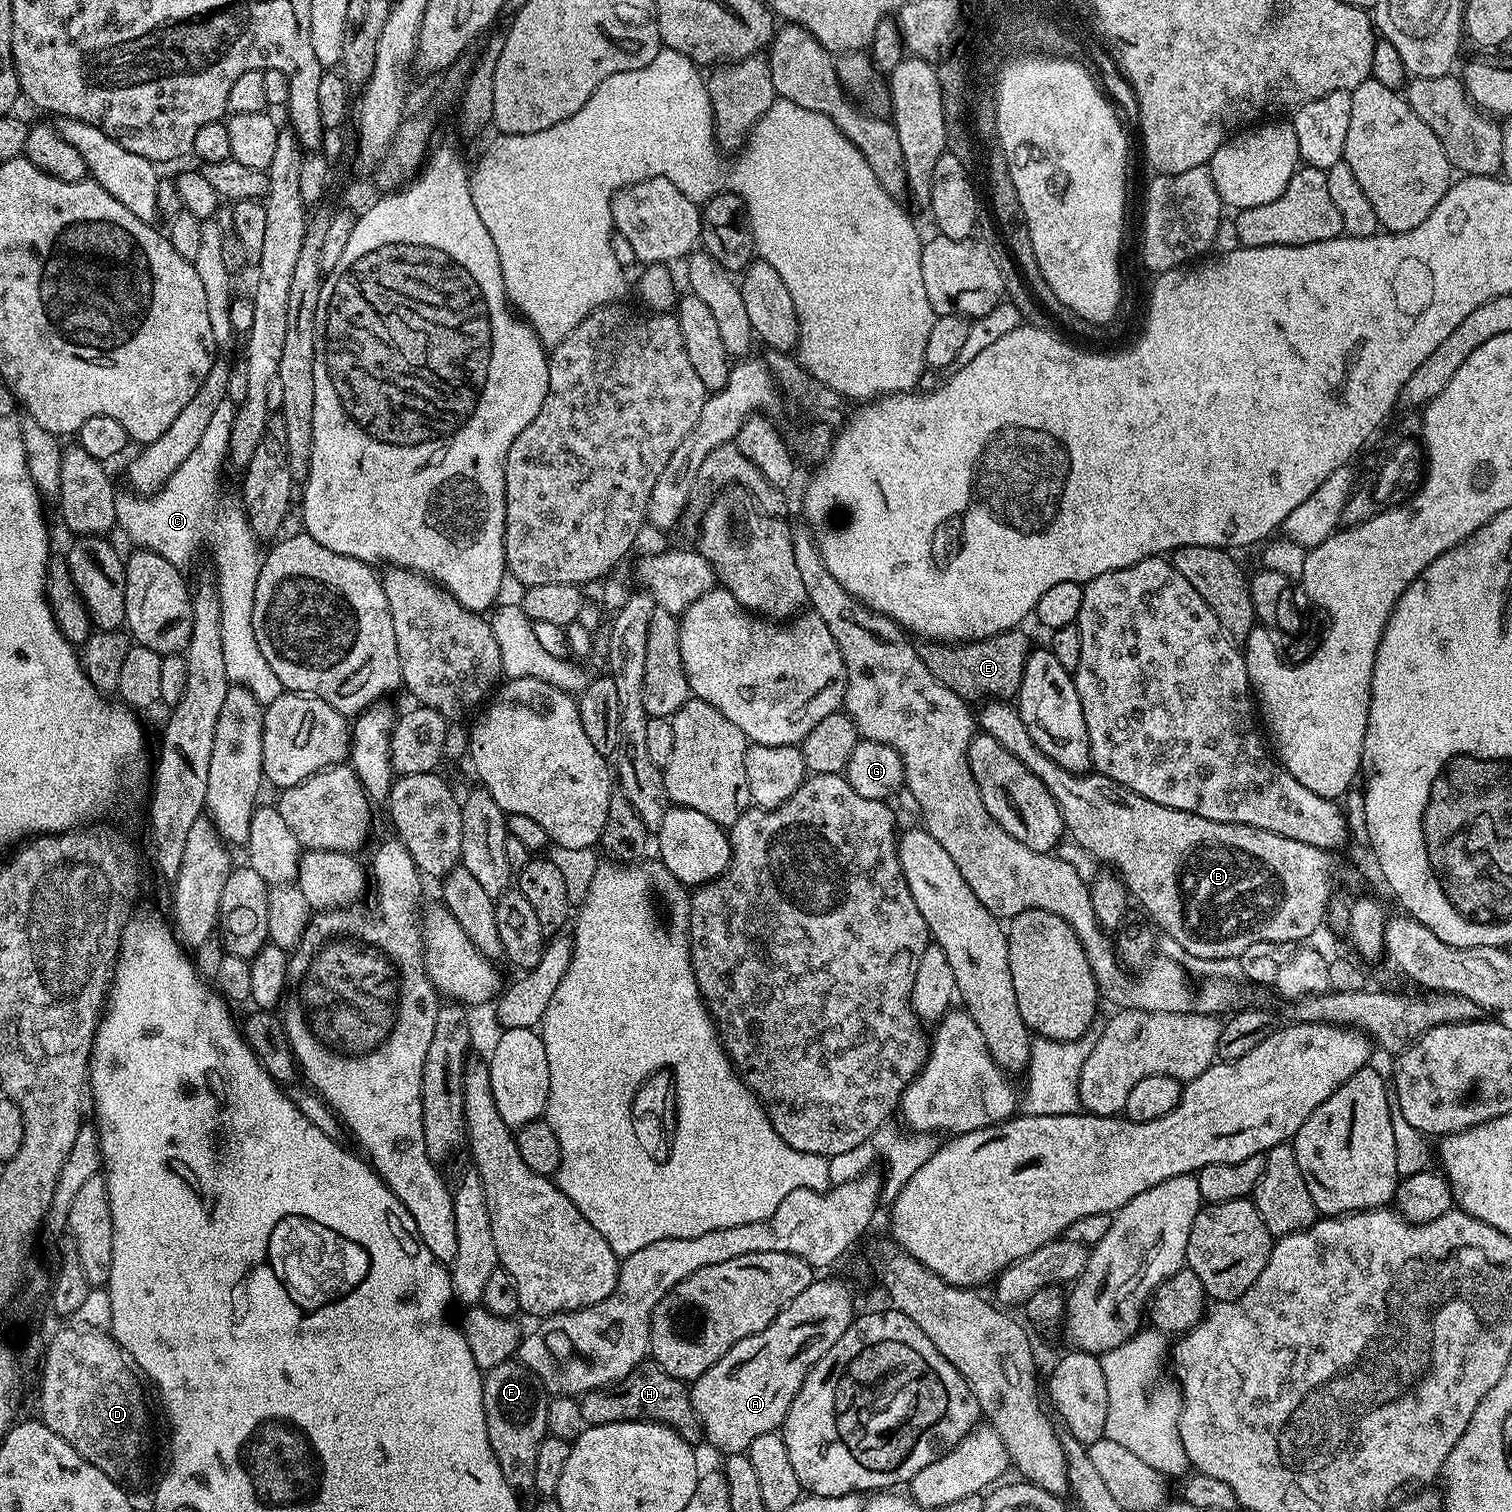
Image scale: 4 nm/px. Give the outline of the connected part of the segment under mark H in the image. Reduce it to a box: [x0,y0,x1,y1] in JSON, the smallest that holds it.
[579,1362,704,1446]

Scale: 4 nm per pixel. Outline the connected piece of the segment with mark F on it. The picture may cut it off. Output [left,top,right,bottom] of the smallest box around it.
[483,1358,549,1494]

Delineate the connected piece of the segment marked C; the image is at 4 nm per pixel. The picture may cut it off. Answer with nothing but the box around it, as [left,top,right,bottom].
[116,399,285,706]

